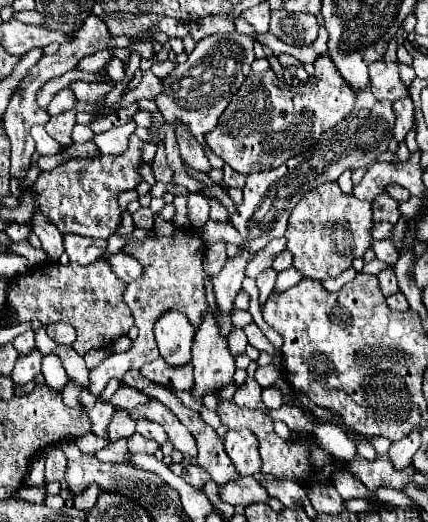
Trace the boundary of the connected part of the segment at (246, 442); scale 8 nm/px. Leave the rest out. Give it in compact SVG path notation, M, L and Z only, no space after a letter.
M248 429L228 431L224 437L224 447L228 457L234 461L236 471L240 475L256 475L260 473L260 455L258 455L258 439Z

